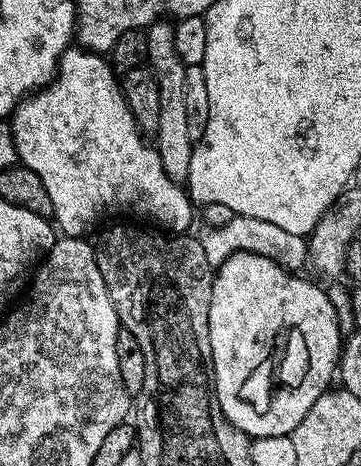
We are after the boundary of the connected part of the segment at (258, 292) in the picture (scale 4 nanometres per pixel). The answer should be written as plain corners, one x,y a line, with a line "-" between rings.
247,251
233,254
218,266
218,269
214,271
214,276
213,296
209,304
209,344
211,345
213,367
213,389
221,412
227,417
229,424
233,424
233,428
237,428
242,434
247,435
248,439
261,436
290,436
297,428
297,424
301,424
301,420
305,420
305,412
309,412
309,408
313,408
313,404
317,404
320,396
327,393
336,377
341,349
337,312
330,304
327,291
322,285
319,287
317,283
310,282
307,278
298,278
301,277
298,273
279,266
265,256
250,254

